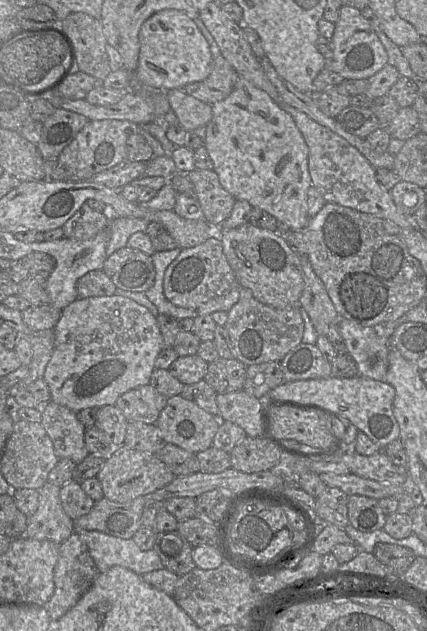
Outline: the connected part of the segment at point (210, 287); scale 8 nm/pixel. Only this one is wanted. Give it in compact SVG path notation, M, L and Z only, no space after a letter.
M213 233L205 242L181 250L167 267L163 282L164 295L175 306L193 309L198 315L229 311L239 300L239 284L223 252L221 236Z

